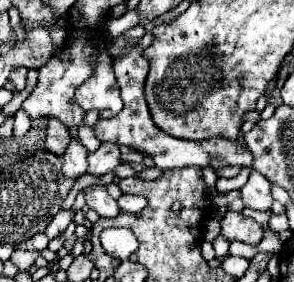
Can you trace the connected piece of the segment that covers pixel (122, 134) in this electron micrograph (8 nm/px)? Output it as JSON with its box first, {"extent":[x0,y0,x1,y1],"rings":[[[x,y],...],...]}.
{"extent":[95,46,253,170],"rings":[[[131,46],[129,52],[123,58],[113,58],[113,68],[115,68],[115,76],[121,88],[121,98],[123,98],[123,110],[109,118],[109,120],[99,120],[95,124],[95,134],[101,142],[115,142],[115,144],[125,144],[137,152],[141,152],[143,156],[151,156],[155,166],[161,170],[169,170],[169,168],[189,168],[189,166],[211,166],[211,158],[223,158],[229,166],[241,166],[247,168],[253,164],[253,154],[249,152],[247,146],[239,144],[237,140],[229,140],[229,138],[211,138],[211,140],[179,140],[173,138],[169,134],[165,134],[163,130],[155,128],[147,102],[145,102],[145,94],[143,94],[143,84],[145,84],[145,76],[147,76],[147,60],[143,60],[143,54],[137,50],[137,46]]]}

